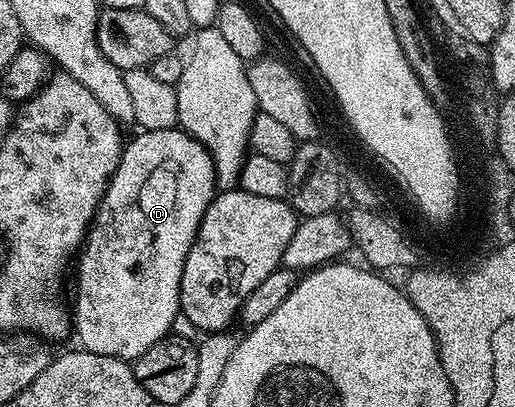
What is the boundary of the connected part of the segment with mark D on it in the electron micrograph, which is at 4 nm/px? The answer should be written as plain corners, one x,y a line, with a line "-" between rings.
176,126
167,129
149,129
140,131
140,136
135,136
126,141
123,149
123,157
119,160
117,170
109,182
109,186
103,195
103,201
99,204
99,211
91,222
86,240
77,256
77,268
79,273
75,276
75,308
73,304
73,332
81,343
82,351
93,354
105,354
116,356
119,360
134,362
149,346
156,344
162,336
168,335
175,324
175,319
180,319
179,291
181,290
181,274
185,270
185,258
191,249
191,243
195,241
197,230
201,226
201,218
205,218
205,210
210,206
217,195
217,181
215,178
215,163
207,153
207,148
201,142
197,142
182,128

